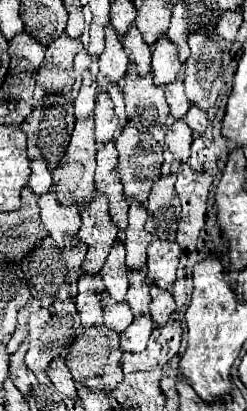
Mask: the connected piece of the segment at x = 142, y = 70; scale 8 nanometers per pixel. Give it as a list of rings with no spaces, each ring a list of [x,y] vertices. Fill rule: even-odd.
[[[130,25],[128,33],[122,37],[122,45],[128,59],[136,65],[136,71],[140,73],[140,77],[144,77],[150,71],[150,47],[144,43],[136,25]]]

